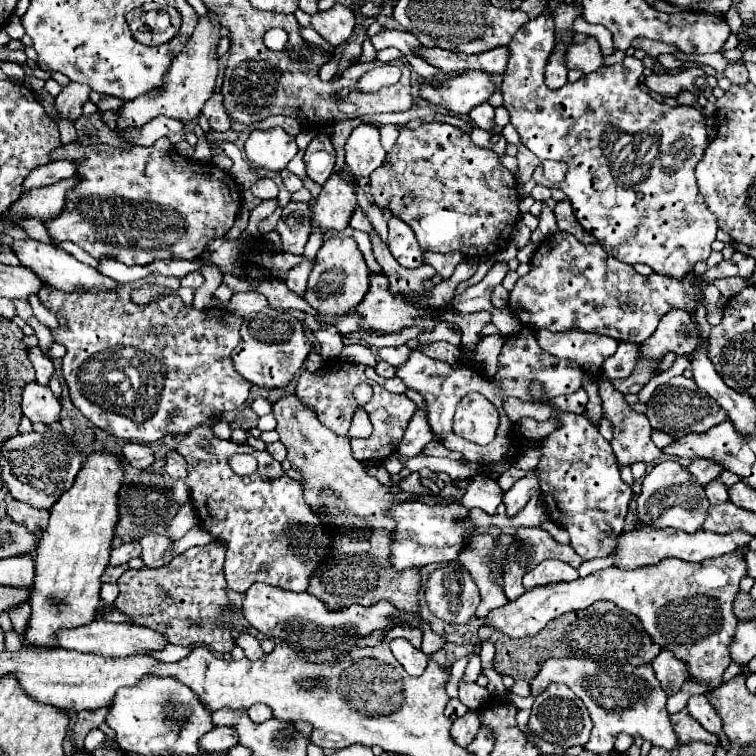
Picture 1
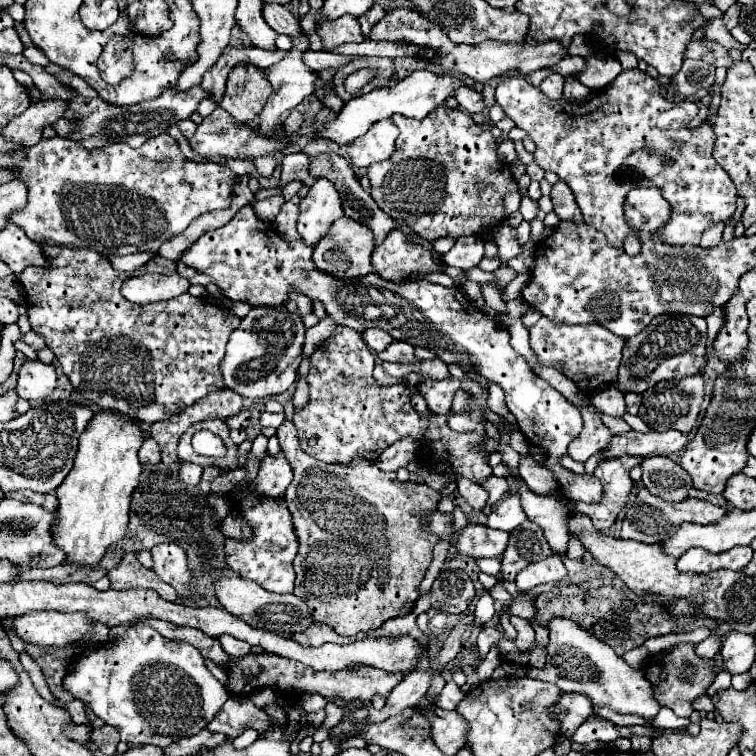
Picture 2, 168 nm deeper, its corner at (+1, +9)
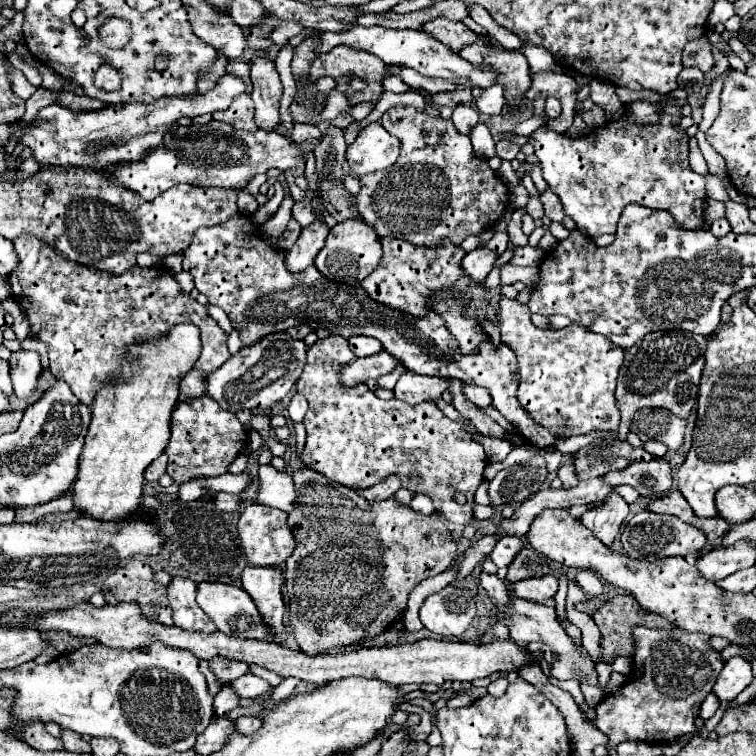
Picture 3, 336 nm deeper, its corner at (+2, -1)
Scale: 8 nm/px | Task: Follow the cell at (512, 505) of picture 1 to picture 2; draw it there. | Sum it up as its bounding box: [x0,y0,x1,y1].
[487,493,525,531]

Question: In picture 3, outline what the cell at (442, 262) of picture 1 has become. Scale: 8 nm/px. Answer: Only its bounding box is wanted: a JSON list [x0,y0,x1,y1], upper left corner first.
[462,247,496,283]

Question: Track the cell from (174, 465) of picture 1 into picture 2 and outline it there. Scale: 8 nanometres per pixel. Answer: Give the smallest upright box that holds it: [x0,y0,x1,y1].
[179,461,203,485]

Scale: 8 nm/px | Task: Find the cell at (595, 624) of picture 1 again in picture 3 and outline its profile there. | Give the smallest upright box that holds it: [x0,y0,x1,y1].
[594,595,672,663]

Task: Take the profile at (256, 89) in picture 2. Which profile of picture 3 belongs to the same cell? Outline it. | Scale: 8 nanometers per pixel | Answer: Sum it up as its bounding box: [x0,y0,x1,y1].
[212,93,258,131]

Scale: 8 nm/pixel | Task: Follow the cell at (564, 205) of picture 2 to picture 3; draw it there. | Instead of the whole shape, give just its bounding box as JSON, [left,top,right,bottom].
[540,189,576,229]

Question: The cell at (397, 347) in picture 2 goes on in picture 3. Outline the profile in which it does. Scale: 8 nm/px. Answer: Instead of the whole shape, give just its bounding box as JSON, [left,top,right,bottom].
[344,351,398,385]

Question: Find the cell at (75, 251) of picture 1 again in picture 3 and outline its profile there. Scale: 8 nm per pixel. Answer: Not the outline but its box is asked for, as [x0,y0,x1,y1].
[137,253,163,267]

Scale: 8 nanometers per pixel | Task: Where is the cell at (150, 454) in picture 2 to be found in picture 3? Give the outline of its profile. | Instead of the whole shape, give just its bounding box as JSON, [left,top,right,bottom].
[144,453,168,481]

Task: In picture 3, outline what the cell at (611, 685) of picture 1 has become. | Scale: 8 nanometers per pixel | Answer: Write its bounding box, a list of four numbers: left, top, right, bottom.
[498,597,598,685]

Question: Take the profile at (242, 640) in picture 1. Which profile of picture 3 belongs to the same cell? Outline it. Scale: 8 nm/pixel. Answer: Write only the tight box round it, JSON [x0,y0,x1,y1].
[208,657,248,685]

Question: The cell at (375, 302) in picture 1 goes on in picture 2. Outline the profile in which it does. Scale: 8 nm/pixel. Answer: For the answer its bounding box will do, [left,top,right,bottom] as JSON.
[181,205,603,503]

